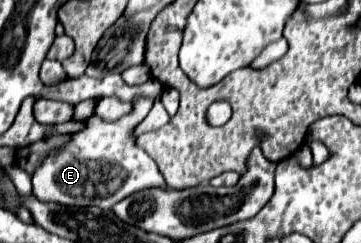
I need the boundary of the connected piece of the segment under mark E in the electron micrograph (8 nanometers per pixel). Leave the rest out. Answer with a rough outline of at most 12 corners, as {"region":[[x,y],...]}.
{"region":[[153,106],[87,128],[31,176],[33,196],[113,208],[167,188],[131,130]]}

